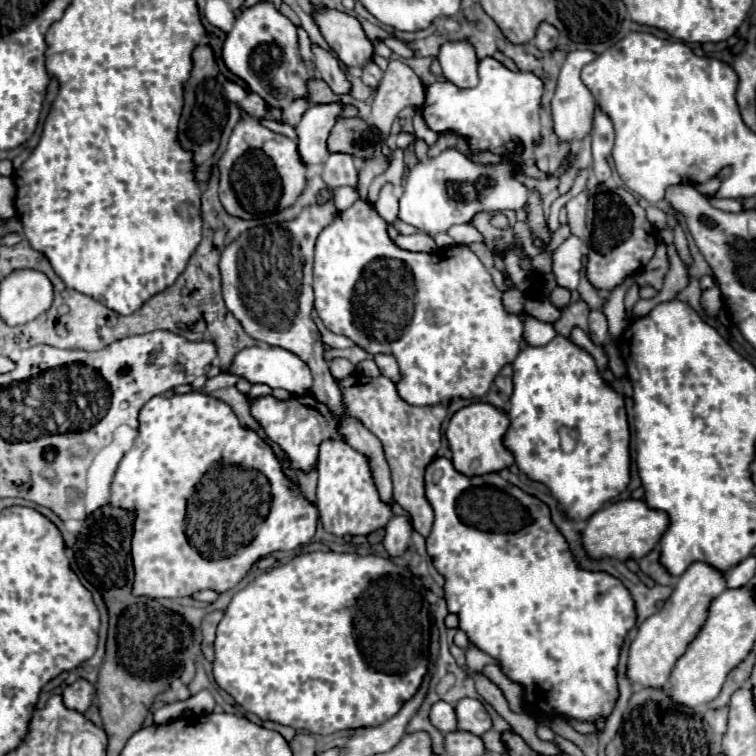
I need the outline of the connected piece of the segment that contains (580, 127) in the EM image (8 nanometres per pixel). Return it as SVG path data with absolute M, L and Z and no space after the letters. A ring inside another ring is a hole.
M590 50L570 52L560 70L558 84L556 84L554 98L552 98L552 118L554 118L554 132L558 136L558 142L578 142L592 132L592 114L596 108L596 100L592 92L586 88L586 84L580 80L580 70L586 64L590 64L594 58L596 54Z

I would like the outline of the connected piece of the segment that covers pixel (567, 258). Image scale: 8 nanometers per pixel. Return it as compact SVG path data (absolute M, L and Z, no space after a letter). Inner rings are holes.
M570 236L556 252L554 252L554 276L558 286L568 290L578 288L578 280L582 273L582 258L587 252L587 244Z

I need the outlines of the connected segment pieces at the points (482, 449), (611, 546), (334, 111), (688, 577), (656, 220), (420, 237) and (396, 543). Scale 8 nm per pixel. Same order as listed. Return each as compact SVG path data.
M474 402L470 406L460 408L446 428L446 438L452 450L452 464L460 474L466 476L482 476L490 472L500 472L514 464L514 456L504 448L502 438L510 420L506 412L494 408L488 402Z
M622 500L598 510L586 520L580 532L582 536L580 544L590 560L602 560L602 558L614 558L620 562L640 560L658 544L666 526L668 516L664 512L650 510L642 500Z
M318 104L304 112L302 120L296 124L298 134L298 154L306 166L322 164L328 158L326 138L338 118L342 104Z
M692 564L680 578L672 592L672 596L664 602L662 610L654 616L646 618L644 624L638 628L636 638L630 644L628 664L626 664L626 678L632 684L640 684L646 688L664 688L668 676L674 668L674 662L684 654L686 646L698 634L704 618L708 616L708 606L712 598L726 590L724 576L712 570L708 564Z
M648 206L646 208L646 214L648 214L648 220L658 228L658 230L664 230L666 228L666 214L656 208L656 206Z
M420 232L420 234L412 234L412 236L398 236L394 240L400 248L406 248L406 250L412 250L412 252L434 252L436 250L436 242L432 236Z
M392 516L386 526L386 536L384 536L386 552L392 558L406 554L412 532L414 532L414 528L412 528L412 522L408 520L408 516Z

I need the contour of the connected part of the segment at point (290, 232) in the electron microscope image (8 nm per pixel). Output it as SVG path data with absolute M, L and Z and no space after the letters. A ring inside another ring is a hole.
M330 198L324 204L306 206L300 212L300 216L294 220L268 224L268 226L256 226L240 234L222 252L222 258L220 258L224 304L240 320L248 336L252 336L258 342L266 342L270 346L290 350L308 364L314 376L314 386L310 390L312 396L336 416L340 436L354 450L368 454L372 476L376 478L376 488L380 490L380 498L384 498L384 502L394 502L390 470L384 458L382 444L368 428L364 428L360 420L346 414L342 390L338 388L336 380L330 374L328 362L324 360L322 336L310 316L314 310L314 290L312 290L314 244L316 244L318 234L334 220L336 214L338 210L334 206L334 198Z

